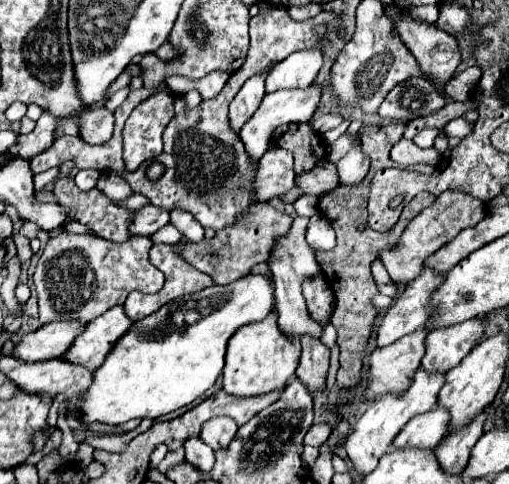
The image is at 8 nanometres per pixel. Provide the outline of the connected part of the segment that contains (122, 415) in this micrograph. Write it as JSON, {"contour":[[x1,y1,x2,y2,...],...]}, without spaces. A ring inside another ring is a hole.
{"contour":[[246,275,226,287,222,285,212,285,196,295,186,295,176,301,168,301,162,305,156,313,148,315,142,321,136,321,120,341,116,341,116,347,108,353,100,369,94,371,92,383,88,389,80,395,80,403,76,405,78,419,82,425,88,423,102,423,102,425,122,425,130,419,156,419,160,415,172,413,194,399,198,399,204,391,208,391,216,377,222,373,224,367,224,353,226,353,226,343,232,337,236,329,242,325,262,321,270,311,274,309,274,283,268,281,264,275],[196,311,194,321,184,321,184,313]]}

